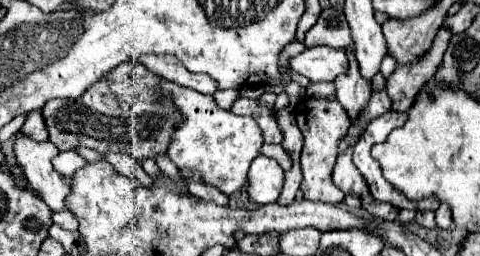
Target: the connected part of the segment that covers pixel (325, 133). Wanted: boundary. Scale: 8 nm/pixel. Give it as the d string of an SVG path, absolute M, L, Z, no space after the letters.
M303 99L295 107L295 117L297 117L297 125L305 137L305 145L301 151L301 171L303 171L301 191L303 191L305 199L339 205L343 201L345 193L333 185L331 173L335 167L335 159L339 155L339 141L347 135L347 131L351 127L351 119L337 99L333 99L333 101Z

